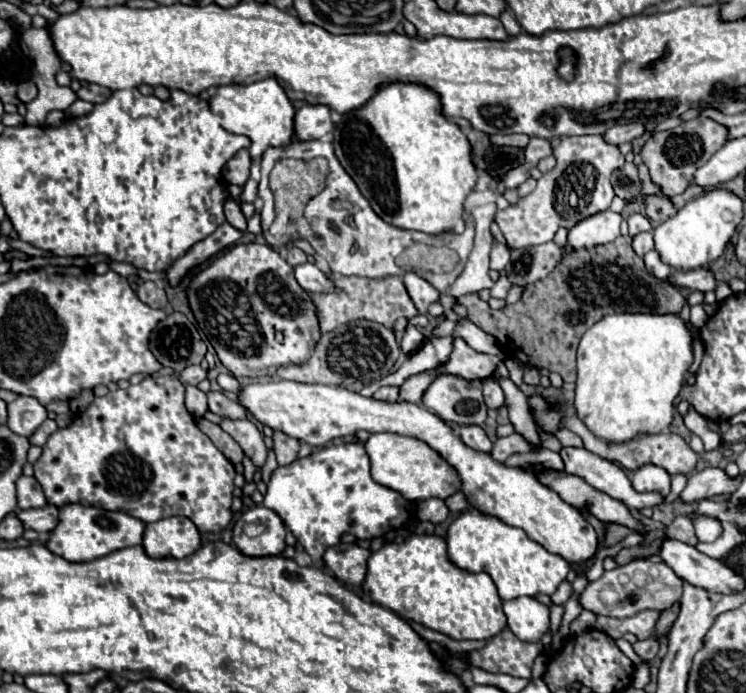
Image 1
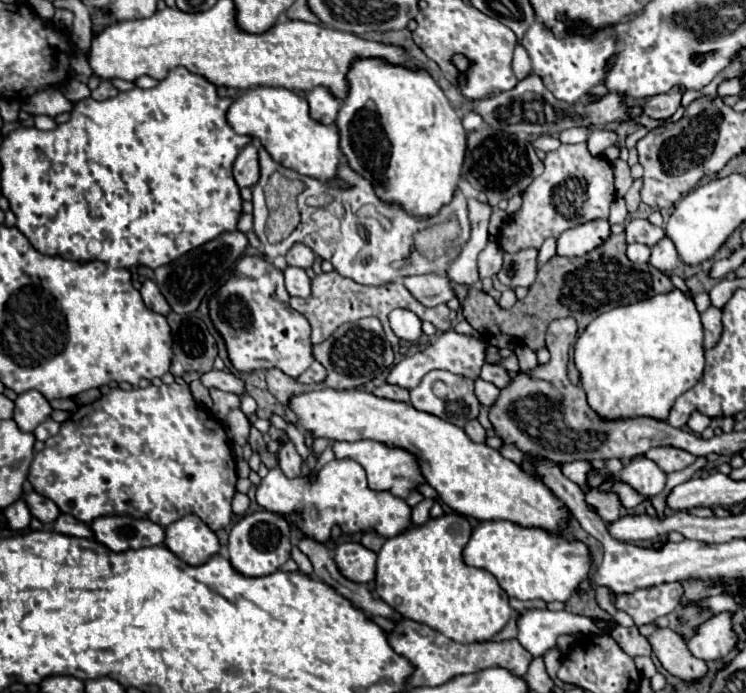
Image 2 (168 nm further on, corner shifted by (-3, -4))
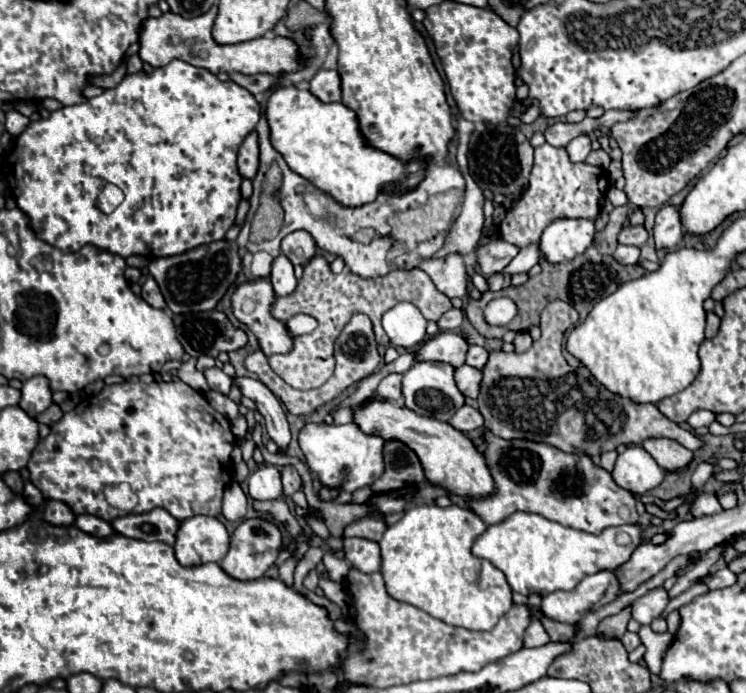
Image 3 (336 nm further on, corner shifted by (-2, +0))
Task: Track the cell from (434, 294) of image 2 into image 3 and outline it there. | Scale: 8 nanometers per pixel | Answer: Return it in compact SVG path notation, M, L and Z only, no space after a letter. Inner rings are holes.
M448 254L444 258L428 258L418 264L424 270L434 286L444 292L448 298L462 298L468 290L468 274L462 254Z

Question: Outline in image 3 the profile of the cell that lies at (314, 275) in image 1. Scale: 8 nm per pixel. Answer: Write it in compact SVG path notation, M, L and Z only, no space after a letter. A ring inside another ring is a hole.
M284 254L274 258L272 270L270 270L270 280L272 280L272 288L274 288L276 296L286 296L296 290L294 268L292 268L292 262Z

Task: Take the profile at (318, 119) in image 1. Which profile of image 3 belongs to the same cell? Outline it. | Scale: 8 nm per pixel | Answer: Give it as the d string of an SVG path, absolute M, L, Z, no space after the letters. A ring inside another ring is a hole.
M320 68L314 78L310 80L310 92L318 96L322 102L340 102L342 92L340 92L340 74L338 70L326 70Z

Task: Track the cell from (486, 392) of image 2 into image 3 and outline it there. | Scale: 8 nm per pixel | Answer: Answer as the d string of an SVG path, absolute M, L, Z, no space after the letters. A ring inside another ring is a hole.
M464 364L464 366L456 368L456 386L464 396L476 398L478 390L480 390L480 380L482 380L482 372L476 370L474 366Z

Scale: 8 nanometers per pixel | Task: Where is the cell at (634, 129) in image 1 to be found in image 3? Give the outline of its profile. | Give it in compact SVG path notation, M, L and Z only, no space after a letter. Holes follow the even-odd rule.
M584 134L576 136L574 140L568 142L566 150L568 150L568 158L572 158L572 162L584 162L586 156L588 156L588 152L592 150L590 148L590 138L584 136Z

